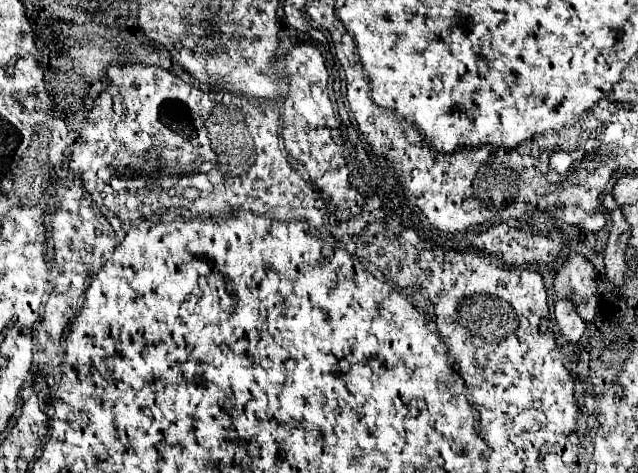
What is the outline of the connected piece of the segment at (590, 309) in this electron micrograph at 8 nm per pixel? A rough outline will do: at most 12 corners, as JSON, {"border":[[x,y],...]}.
{"border":[[581,254],[555,276],[585,324],[597,314],[597,270]]}

